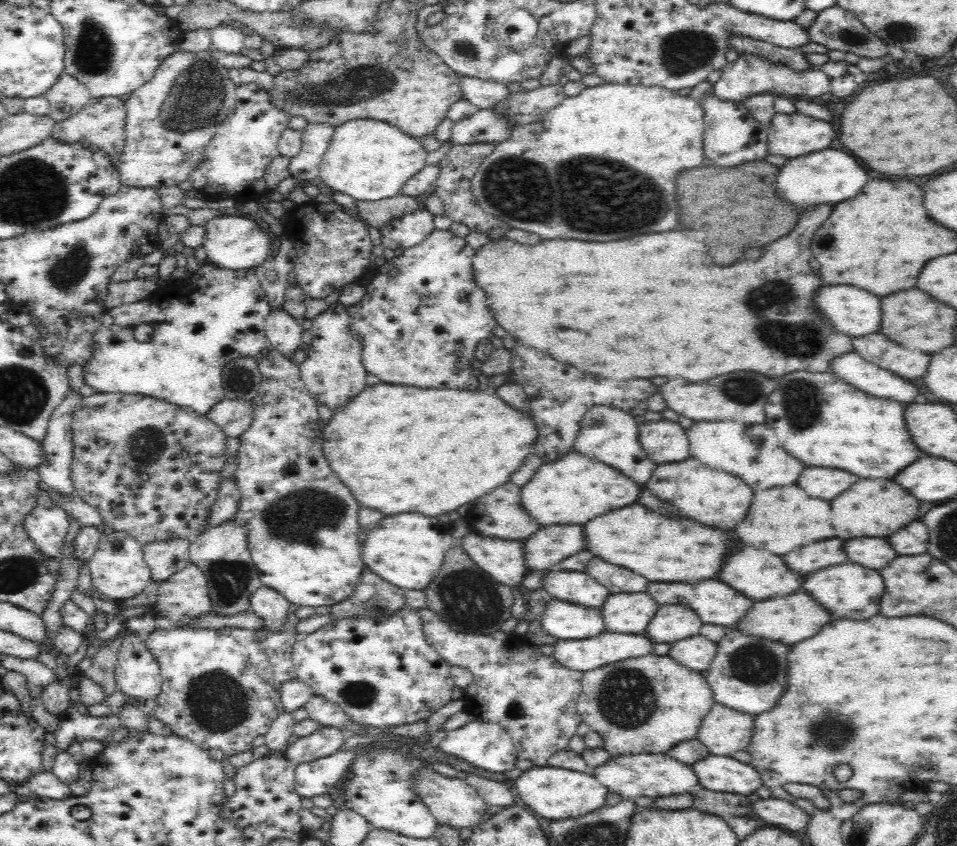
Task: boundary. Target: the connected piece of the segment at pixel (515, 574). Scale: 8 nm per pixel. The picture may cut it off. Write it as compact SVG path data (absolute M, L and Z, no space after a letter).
M468 534L458 542L480 571L488 573L497 583L515 587L526 576L524 542L506 542L478 534Z

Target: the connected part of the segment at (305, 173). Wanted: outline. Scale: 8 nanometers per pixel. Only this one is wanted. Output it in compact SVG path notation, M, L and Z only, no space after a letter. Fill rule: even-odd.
M307 123L302 134L302 149L289 160L288 171L296 180L319 178L319 166L328 150L335 128L328 124Z

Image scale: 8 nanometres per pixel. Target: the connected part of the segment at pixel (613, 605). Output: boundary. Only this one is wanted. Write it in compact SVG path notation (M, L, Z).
M610 594L602 608L605 632L618 634L644 634L646 624L654 618L658 610L658 602L654 602L648 594Z

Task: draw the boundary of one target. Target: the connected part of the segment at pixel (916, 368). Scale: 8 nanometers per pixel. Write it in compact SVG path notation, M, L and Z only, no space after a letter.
M868 334L864 338L854 338L854 350L868 362L898 374L900 378L920 378L926 374L930 354L920 350L906 350L890 342L882 334Z

